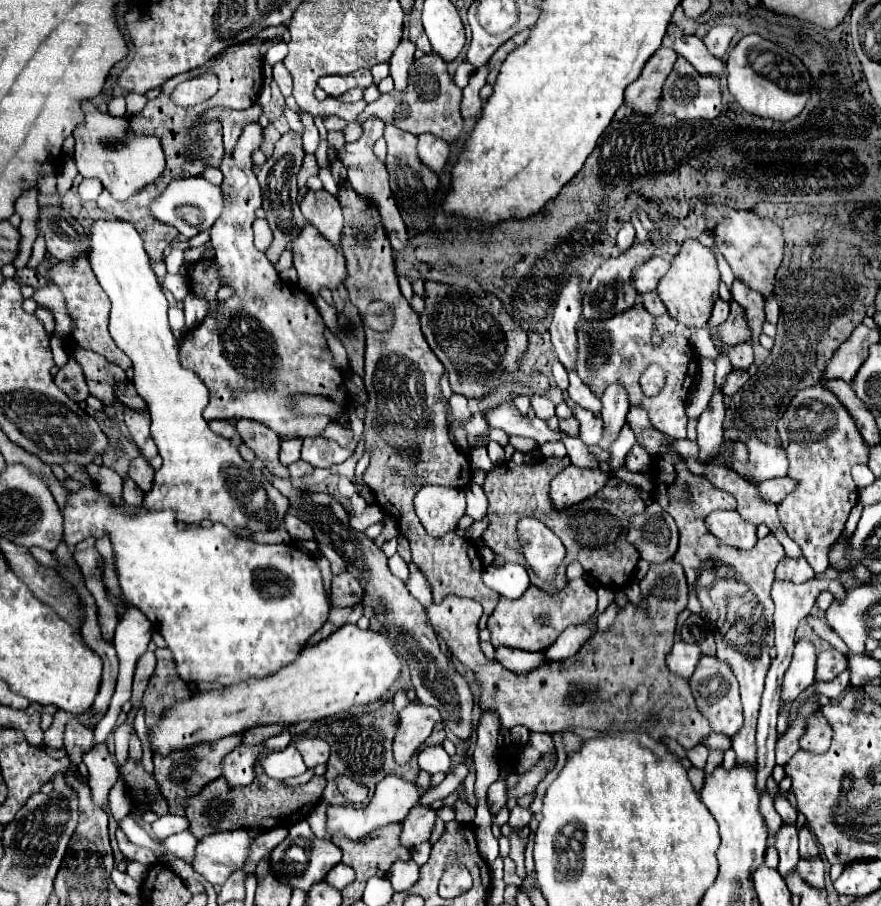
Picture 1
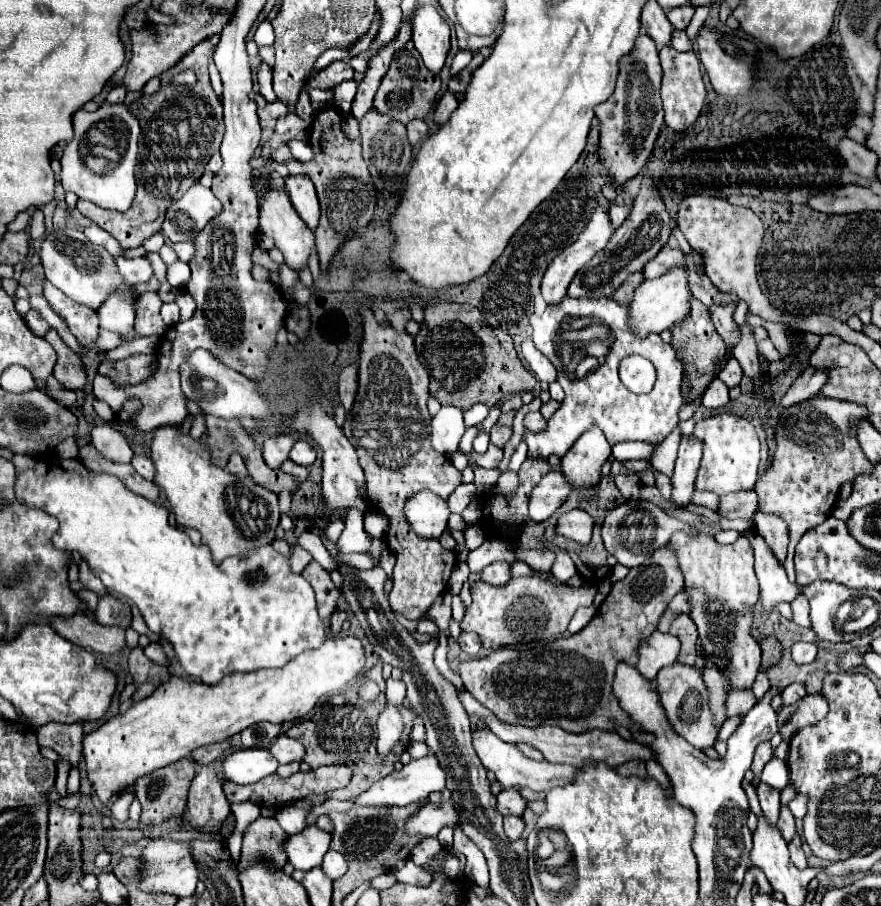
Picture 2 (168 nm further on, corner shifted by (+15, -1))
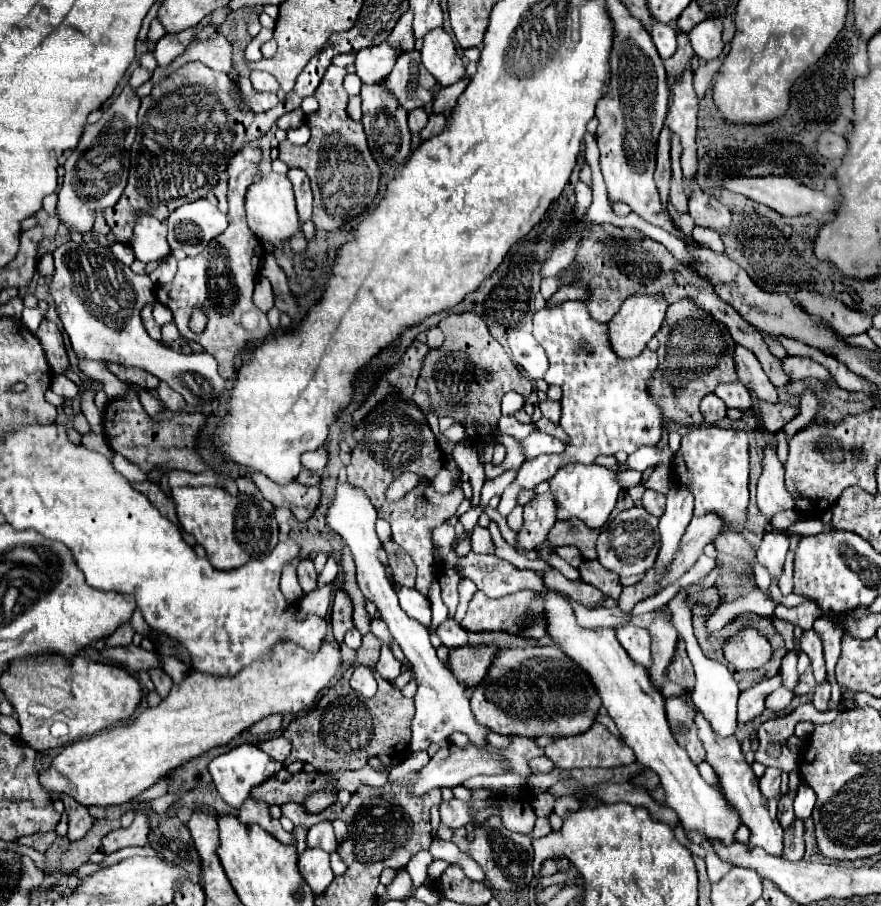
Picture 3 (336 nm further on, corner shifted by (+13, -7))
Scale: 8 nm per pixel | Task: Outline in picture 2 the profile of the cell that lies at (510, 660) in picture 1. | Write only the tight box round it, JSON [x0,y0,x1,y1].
[458,632,482,656]

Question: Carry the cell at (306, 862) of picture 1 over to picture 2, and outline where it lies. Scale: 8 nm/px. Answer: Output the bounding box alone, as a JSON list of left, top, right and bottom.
[284,826,330,870]

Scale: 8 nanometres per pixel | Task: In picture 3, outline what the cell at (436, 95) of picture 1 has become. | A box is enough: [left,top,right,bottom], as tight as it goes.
[384,50,438,112]

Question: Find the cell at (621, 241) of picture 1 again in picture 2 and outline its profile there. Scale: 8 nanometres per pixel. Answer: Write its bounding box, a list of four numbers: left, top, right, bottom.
[610,202,630,228]

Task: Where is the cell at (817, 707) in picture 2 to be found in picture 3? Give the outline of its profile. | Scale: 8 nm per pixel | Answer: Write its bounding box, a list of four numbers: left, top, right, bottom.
[812,682,830,712]

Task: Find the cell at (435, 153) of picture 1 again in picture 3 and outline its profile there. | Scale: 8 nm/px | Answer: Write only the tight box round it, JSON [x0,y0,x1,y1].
[408,108,428,134]

